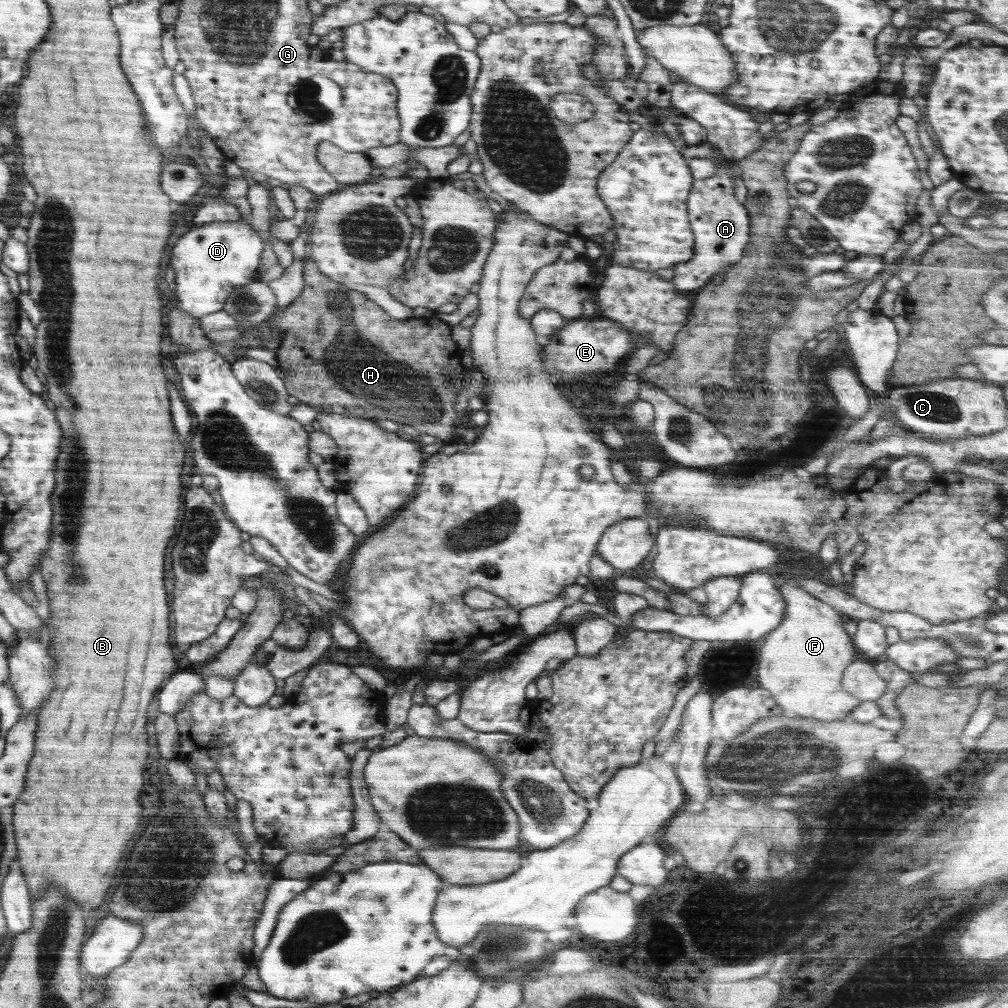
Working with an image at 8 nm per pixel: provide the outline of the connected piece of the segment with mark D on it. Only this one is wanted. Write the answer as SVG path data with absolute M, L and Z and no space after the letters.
M210 222L193 226L170 249L169 268L175 275L175 298L179 308L197 317L223 309L226 298L238 286L258 280L257 269L264 240L249 222Z

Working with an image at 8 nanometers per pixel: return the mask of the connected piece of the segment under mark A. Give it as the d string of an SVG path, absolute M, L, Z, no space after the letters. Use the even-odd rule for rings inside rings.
M722 159L721 166L715 166L716 174L704 180L696 180L688 194L686 206L691 231L694 233L694 256L686 263L676 264L673 286L680 294L691 295L692 291L702 289L715 275L720 275L730 264L737 264L742 251L750 241L750 216L743 204L734 194L734 179L741 175L738 161Z

